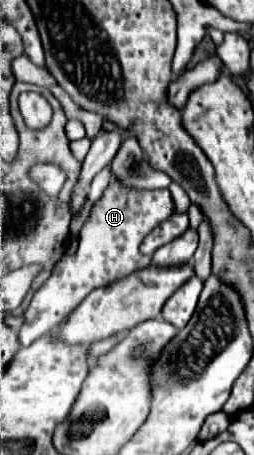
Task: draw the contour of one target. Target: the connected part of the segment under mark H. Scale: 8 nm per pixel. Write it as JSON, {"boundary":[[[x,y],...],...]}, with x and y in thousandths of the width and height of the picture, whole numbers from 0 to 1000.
{"boundary":[[[441,400],[394,440],[370,444],[339,492],[315,505],[307,554],[291,563],[244,563],[213,585],[189,620],[142,637],[94,699],[102,712],[79,721],[79,756],[118,760],[134,747],[181,738],[213,716],[244,708],[362,637],[425,629],[480,607],[591,585],[591,567],[551,558],[559,527],[669,479],[677,435],[661,418],[496,418],[472,400]]]}

